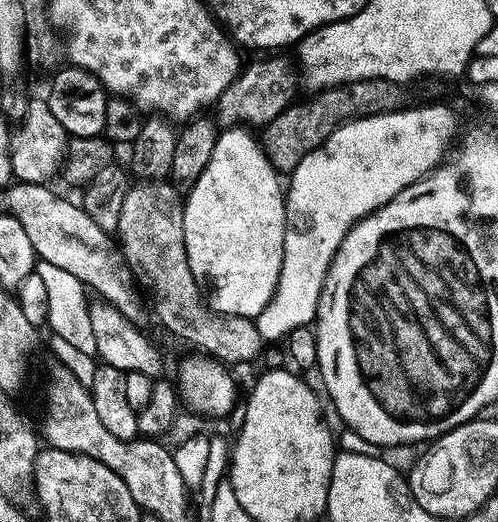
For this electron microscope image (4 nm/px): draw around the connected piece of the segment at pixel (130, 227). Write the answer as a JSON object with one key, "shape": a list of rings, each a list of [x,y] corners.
{"shape":[[[143,180],[138,184],[140,186],[132,185],[128,189],[125,204],[121,204],[117,241],[129,268],[135,273],[136,282],[149,295],[154,317],[155,314],[159,317],[160,324],[173,337],[180,338],[181,341],[188,342],[191,346],[197,346],[198,351],[204,352],[224,364],[247,362],[250,358],[251,361],[258,359],[265,343],[261,332],[255,327],[254,321],[241,314],[218,314],[217,311],[212,310],[194,280],[185,248],[185,224],[183,223],[183,202],[180,191],[167,180]]]}

